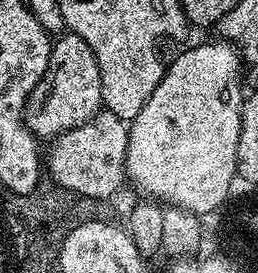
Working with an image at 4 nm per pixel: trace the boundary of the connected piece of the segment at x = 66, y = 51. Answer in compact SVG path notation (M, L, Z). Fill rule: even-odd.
M63 32L51 44L50 68L26 101L26 128L39 139L53 139L61 133L80 127L86 121L91 121L102 108L100 69L92 47L88 47L88 43L80 39L80 35Z

